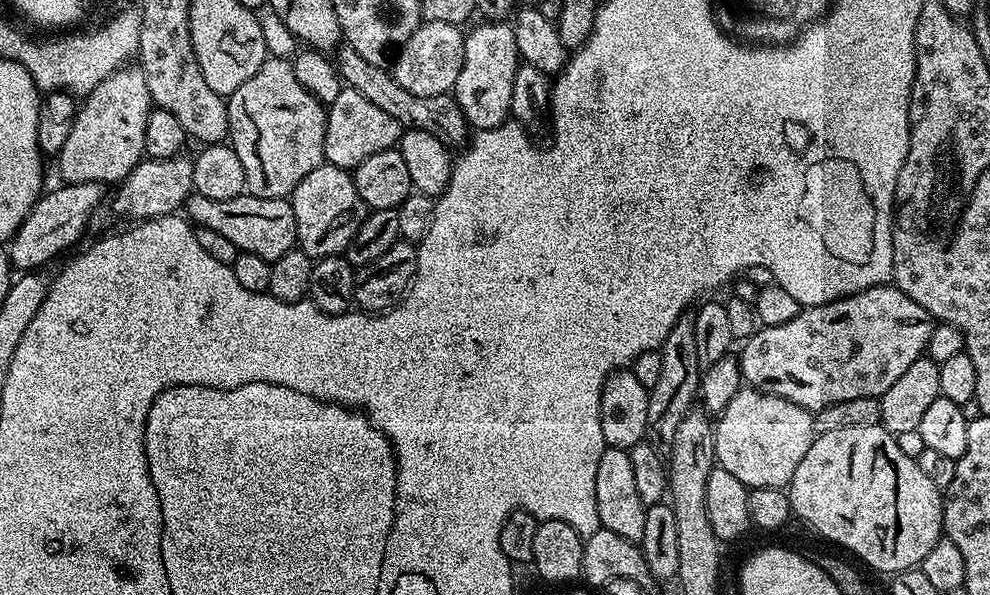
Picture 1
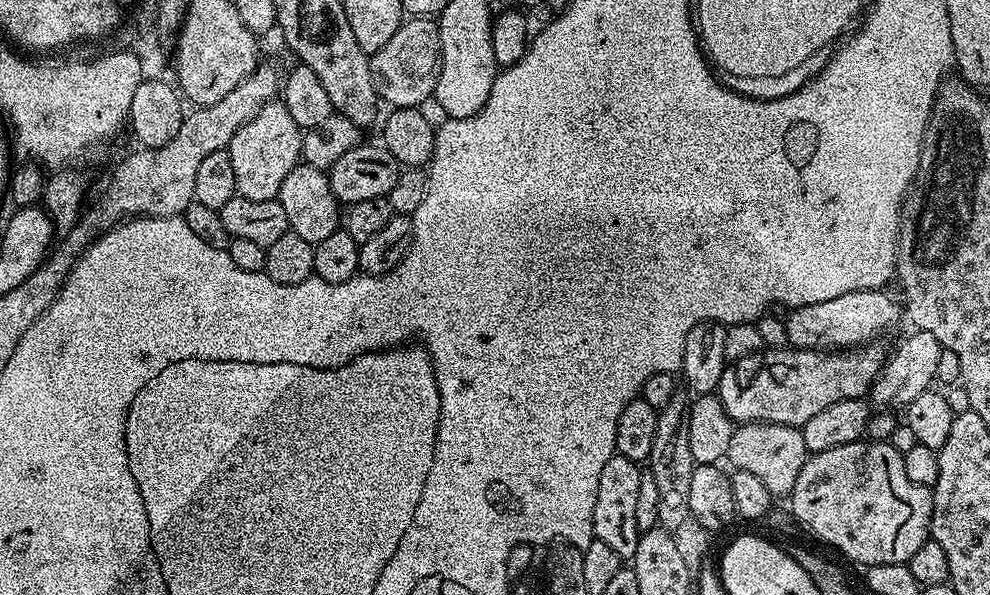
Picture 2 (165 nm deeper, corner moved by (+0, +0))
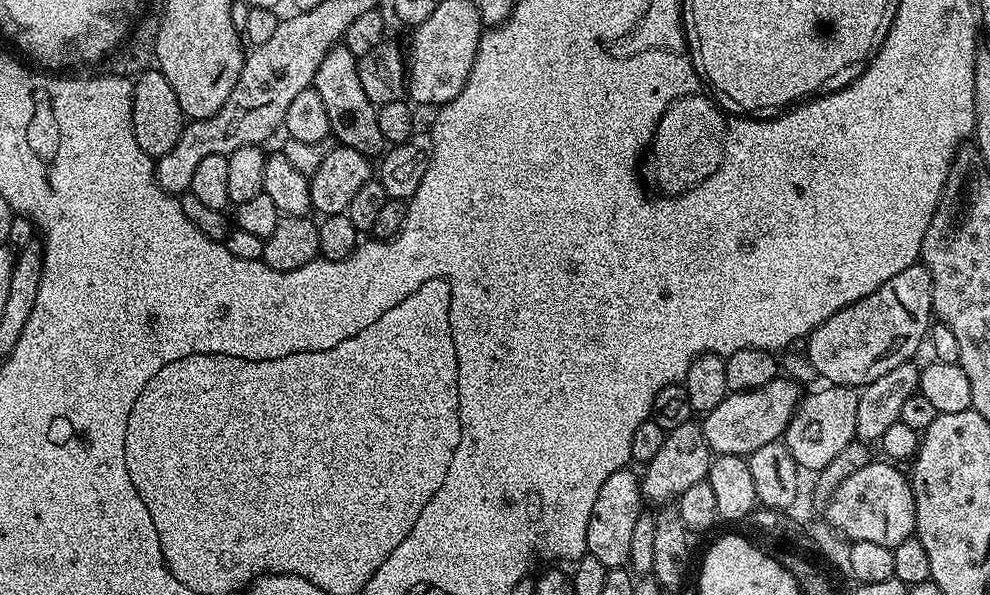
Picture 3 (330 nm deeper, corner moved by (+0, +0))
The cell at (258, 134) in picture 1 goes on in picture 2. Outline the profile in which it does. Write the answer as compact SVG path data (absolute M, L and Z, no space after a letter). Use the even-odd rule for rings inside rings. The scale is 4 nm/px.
M283 99L269 100L266 106L262 106L262 110L258 110L258 114L254 114L254 118L250 118L250 122L246 122L236 131L226 149L230 154L230 162L234 162L234 182L238 195L254 202L277 199L286 174L290 174L290 170L294 170L294 166L301 163L301 143L302 129L294 122L294 118L290 118L290 110L286 110Z

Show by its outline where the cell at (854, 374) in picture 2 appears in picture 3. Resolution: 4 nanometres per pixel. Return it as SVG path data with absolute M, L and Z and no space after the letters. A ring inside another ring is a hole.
M777 378L757 389L746 389L745 392L729 391L728 397L703 417L702 427L708 447L716 456L746 458L762 446L777 443L792 421L801 399L801 385L787 378Z

